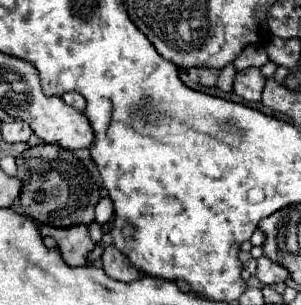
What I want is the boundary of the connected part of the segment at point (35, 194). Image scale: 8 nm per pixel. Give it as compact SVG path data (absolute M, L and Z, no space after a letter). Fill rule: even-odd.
M42 143L26 149L20 157L16 157L16 165L18 179L22 183L18 201L28 217L42 225L54 227L72 227L80 223L88 225L94 221L94 205L100 199L98 185L68 149Z

